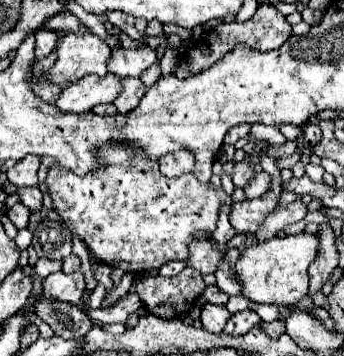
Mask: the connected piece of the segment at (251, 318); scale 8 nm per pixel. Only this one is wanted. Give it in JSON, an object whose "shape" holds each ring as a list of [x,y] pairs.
{"shape":[[[241,311],[241,313],[231,315],[231,319],[227,321],[223,331],[231,333],[231,335],[245,335],[259,323],[261,323],[261,317],[255,311]]]}

